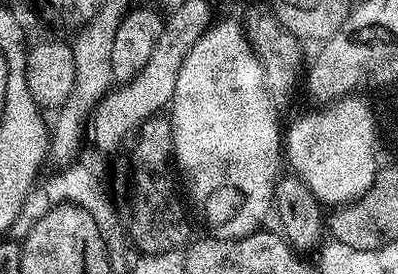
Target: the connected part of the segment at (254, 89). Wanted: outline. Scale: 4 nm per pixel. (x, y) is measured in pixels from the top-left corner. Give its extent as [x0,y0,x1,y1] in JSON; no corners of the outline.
[168,19,284,240]

